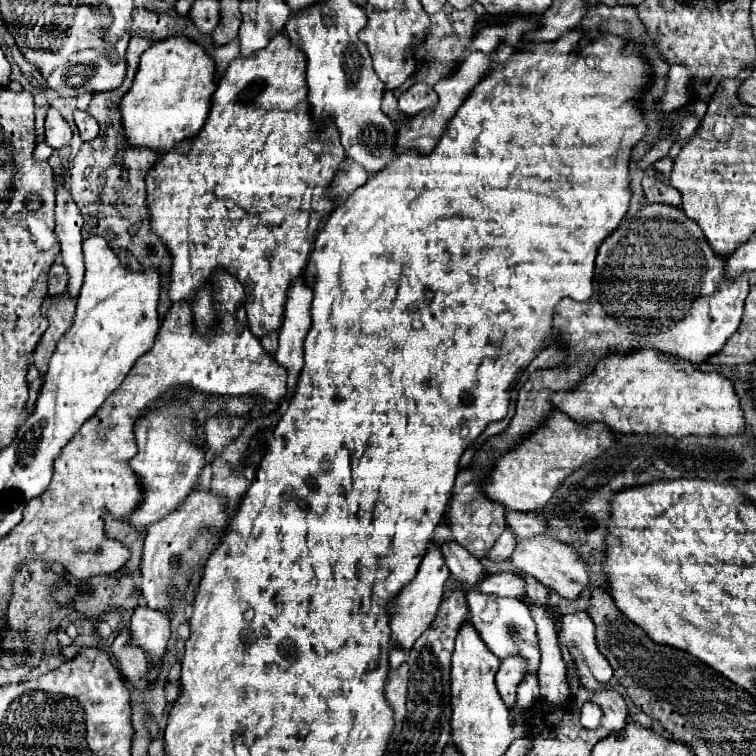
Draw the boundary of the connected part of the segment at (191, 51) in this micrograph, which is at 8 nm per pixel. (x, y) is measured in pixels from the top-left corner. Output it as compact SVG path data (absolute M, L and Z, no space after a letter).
M184 36L156 42L142 54L134 82L120 100L122 128L128 144L152 148L158 154L174 150L180 142L202 130L214 90L214 62L202 46Z

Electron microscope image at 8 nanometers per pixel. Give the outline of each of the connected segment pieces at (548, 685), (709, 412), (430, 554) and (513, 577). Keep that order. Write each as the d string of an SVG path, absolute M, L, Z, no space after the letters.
M530 604L530 616L536 622L540 650L540 696L550 704L562 704L570 696L570 686L566 680L566 662L558 648L556 626L542 606Z
M634 350L628 356L608 356L598 362L596 370L576 390L558 392L552 402L578 424L604 422L620 434L664 434L680 440L686 436L740 436L746 430L740 398L728 378L718 372L696 370L686 362L678 362L678 358L658 354L658 350Z
M444 520L442 524L438 524L436 532L434 532L434 538L426 550L426 556L422 558L420 562L420 568L418 568L418 574L416 578L402 588L402 594L398 594L398 598L394 600L394 606L392 606L392 620L390 620L390 628L392 628L392 640L402 646L404 650L410 650L414 640L430 626L430 622L434 620L436 616L436 610L438 610L438 602L442 602L442 596L444 596L444 586L450 578L450 570L444 562L444 554L440 550L442 544L450 542L452 540L452 530L450 530L450 524Z
M488 574L486 582L482 582L482 592L510 598L526 596L526 580L518 574Z

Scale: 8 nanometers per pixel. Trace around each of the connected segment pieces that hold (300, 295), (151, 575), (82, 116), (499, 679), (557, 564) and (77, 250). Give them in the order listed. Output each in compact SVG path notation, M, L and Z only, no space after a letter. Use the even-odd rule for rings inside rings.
M302 278L294 284L294 288L290 288L290 298L286 302L286 322L280 330L280 348L276 354L276 362L280 366L284 366L288 370L288 394L286 400L292 398L294 390L296 390L296 382L298 382L298 374L304 366L304 346L302 346L302 338L306 336L306 330L310 328L310 290L302 290Z
M202 486L182 502L170 518L164 518L162 522L156 522L146 532L144 542L144 558L142 558L142 596L146 604L154 610L168 610L170 616L174 612L174 606L178 598L184 596L186 584L190 578L194 582L200 580L200 562L206 562L208 554L212 552L216 544L216 536L224 532L226 526L226 500L212 496L210 492L204 492ZM168 584L176 584L176 596L168 598Z
M74 110L74 122L76 122L76 126L78 126L80 136L82 136L84 142L94 140L98 136L98 122L88 112Z
M520 654L508 656L500 664L500 670L496 674L496 686L508 708L512 708L516 702L516 690L526 676L526 666L528 666L528 660Z
M518 538L518 546L516 546L514 554L510 556L510 560L516 564L516 568L520 572L534 576L544 586L558 592L564 600L570 600L570 602L578 600L582 596L582 592L590 586L588 562L578 554L578 550L574 550L574 546L556 542L552 538L530 538L530 540Z
M62 184L56 186L56 236L62 246L62 264L68 270L68 288L70 296L78 296L84 280L84 262L82 262L82 216L72 200L68 188Z

